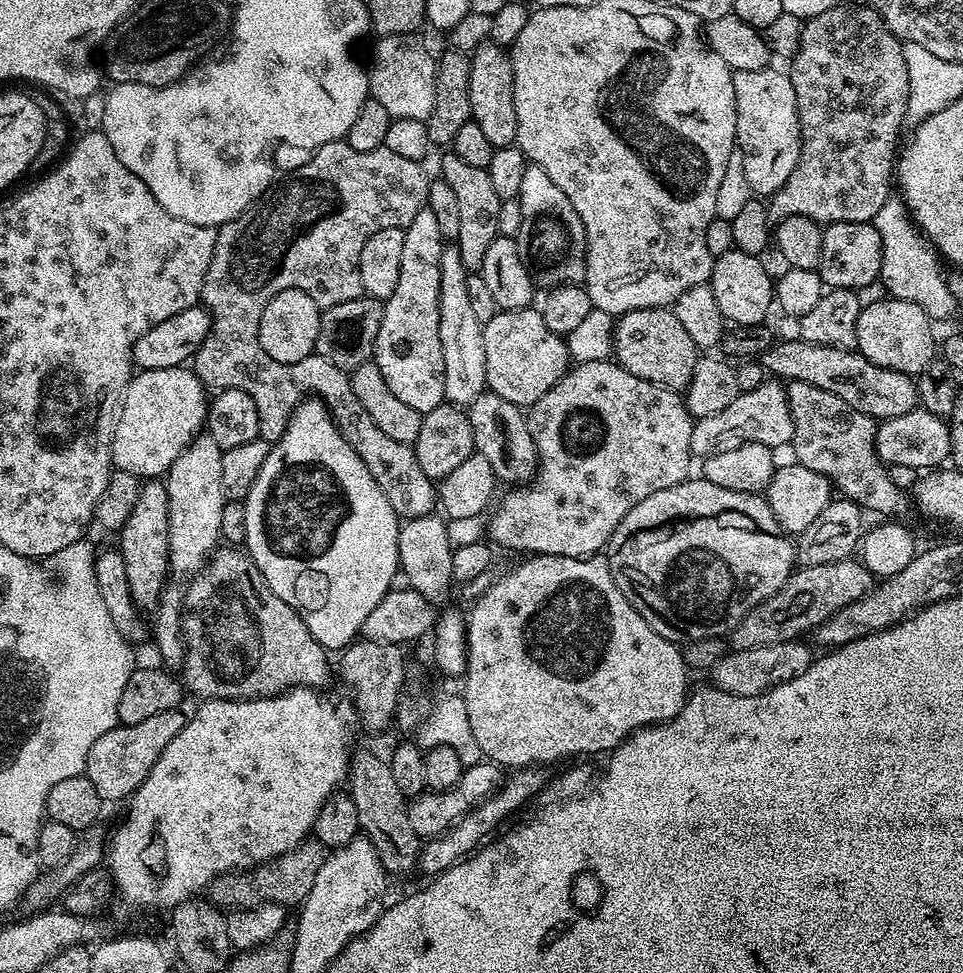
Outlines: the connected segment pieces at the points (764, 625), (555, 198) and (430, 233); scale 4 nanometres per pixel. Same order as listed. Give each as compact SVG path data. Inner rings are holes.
M848 557L826 565L797 567L792 577L770 598L754 606L730 633L733 649L766 646L774 642L790 642L807 637L830 614L856 601L874 586L874 575L859 559Z
M529 164L526 174L522 174L522 190L518 199L522 206L518 240L535 283L539 287L541 284L544 290L551 290L559 284L580 284L588 259L588 239L582 218L578 218L578 210L570 206L570 198L550 182L546 170L537 164Z
M427 206L418 210L414 222L410 222L410 226L404 229L402 271L398 274L398 286L394 286L394 294L390 294L390 298L384 301L382 330L378 330L374 353L378 370L382 370L382 378L386 378L392 393L402 402L406 402L406 406L414 406L414 410L418 410L421 414L445 403L444 359L440 337L440 263L444 247L446 247L446 237L442 234L442 230L438 230L434 210L430 210Z

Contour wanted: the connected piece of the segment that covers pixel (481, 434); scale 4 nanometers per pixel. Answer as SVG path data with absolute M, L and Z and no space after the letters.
M485 390L474 398L474 402L467 405L468 421L474 434L475 455L486 458L490 466L494 469L497 481L504 486L523 486L536 476L536 447L534 438L528 429L528 418L525 409L520 408L514 402L506 402L506 398L498 398L498 394Z

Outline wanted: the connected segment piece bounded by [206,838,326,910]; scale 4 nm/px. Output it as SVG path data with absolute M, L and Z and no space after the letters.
M309 838L294 850L282 854L277 860L269 860L268 863L259 864L251 870L217 876L208 885L206 892L211 903L221 910L247 910L257 908L260 904L299 906L310 894L310 886L314 886L314 878L318 870L322 870L325 855L325 846L317 839Z

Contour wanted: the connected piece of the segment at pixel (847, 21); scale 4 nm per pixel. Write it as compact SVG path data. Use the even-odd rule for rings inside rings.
M838 2L826 14L818 14L814 18L803 21L800 48L791 57L790 75L794 86L794 98L798 98L798 118L800 119L800 153L798 166L794 166L790 178L780 189L770 197L767 205L768 215L773 221L779 222L791 216L810 218L821 226L834 222L862 222L863 224L875 221L878 210L886 206L894 192L894 165L898 159L898 143L900 127L908 120L908 99L910 98L910 78L904 57L904 44L884 25L884 20L867 3L844 4Z

